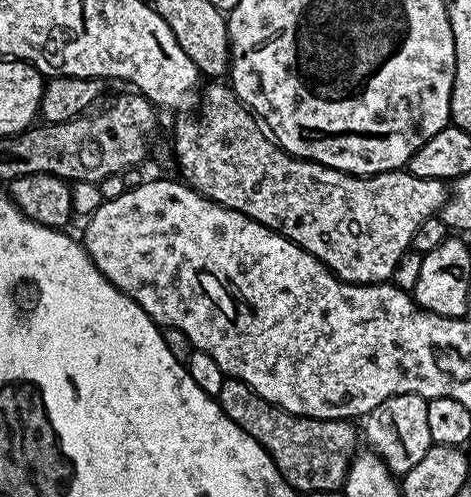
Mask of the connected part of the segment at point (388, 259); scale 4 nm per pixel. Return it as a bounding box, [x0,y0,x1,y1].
[175,81,449,283]

